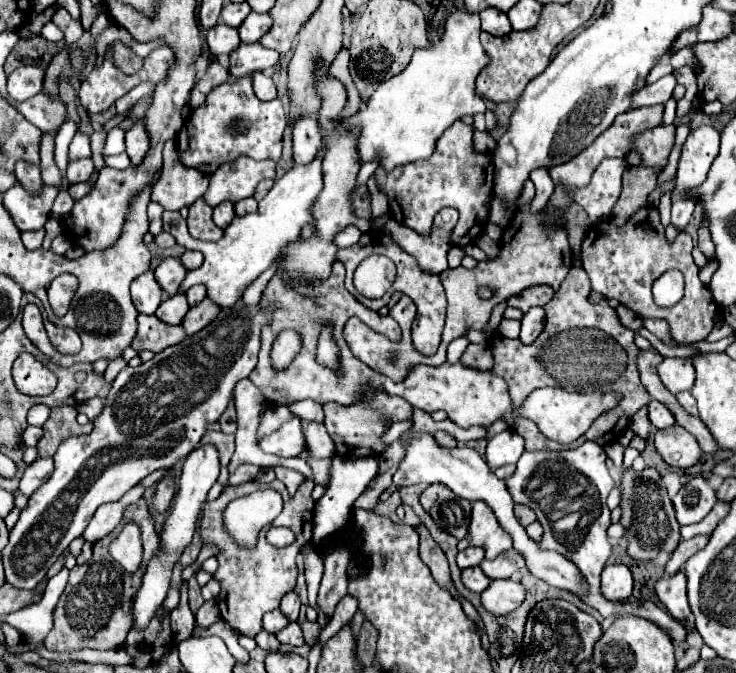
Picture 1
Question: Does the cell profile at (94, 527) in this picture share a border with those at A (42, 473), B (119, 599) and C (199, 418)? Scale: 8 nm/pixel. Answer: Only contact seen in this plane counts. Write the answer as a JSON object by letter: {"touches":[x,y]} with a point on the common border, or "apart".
{"A":"apart","B":{"touches":[120,521]},"C":{"touches":[108,503]}}

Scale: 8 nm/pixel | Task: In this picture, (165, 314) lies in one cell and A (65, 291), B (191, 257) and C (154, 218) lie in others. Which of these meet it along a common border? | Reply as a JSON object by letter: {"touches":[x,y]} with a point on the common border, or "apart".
{"A":"apart","B":"apart","C":"apart"}

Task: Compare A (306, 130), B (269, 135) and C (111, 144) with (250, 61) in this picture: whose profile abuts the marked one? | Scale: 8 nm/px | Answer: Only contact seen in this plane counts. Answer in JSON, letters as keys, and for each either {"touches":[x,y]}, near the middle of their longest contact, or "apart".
{"A":"apart","B":{"touches":[241,76]},"C":"apart"}

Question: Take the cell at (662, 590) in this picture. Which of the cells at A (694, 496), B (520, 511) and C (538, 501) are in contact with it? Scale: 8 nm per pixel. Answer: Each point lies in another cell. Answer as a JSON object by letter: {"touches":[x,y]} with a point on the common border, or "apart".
{"A":"apart","B":"apart","C":{"touches":[670,613]}}

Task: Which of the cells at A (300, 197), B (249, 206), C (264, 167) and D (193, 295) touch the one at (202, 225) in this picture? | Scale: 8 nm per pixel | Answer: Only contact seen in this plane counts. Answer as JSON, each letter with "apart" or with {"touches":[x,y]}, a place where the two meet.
{"A":{"touches":[200,239]},"B":"apart","C":{"touches":[206,203]},"D":"apart"}

